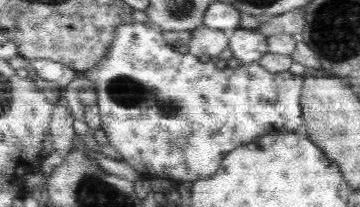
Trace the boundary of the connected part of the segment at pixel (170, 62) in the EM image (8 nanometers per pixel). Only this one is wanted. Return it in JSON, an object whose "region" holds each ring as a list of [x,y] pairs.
{"region":[[[151,21],[118,25],[105,57],[85,72],[86,78],[94,81],[96,106],[108,144],[144,178],[170,178],[176,182],[208,178],[215,175],[223,159],[240,146],[264,136],[302,128],[300,93],[304,76],[294,75],[289,70],[269,73],[257,61],[219,70],[211,63],[215,58],[205,60],[191,56],[185,49],[176,49],[167,43],[163,33],[164,29]]]}

